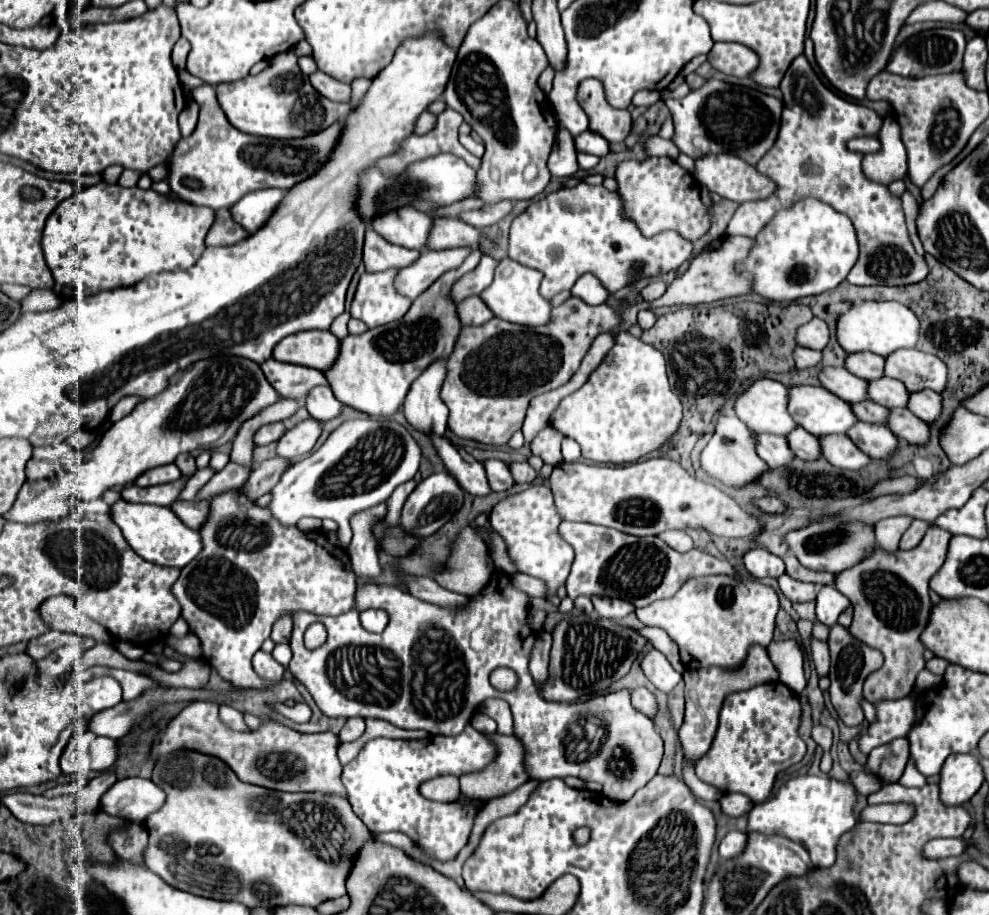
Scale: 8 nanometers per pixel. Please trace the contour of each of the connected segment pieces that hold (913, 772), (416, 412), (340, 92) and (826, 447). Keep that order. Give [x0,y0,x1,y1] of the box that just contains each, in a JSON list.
[[899,758,925,786],[403,360,447,436],[309,72,351,102],[819,434,871,470]]

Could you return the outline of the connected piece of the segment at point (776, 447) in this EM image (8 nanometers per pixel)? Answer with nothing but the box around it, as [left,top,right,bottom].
[753,434,795,468]

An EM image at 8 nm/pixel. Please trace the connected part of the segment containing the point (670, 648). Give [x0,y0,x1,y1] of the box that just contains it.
[641,628,685,672]

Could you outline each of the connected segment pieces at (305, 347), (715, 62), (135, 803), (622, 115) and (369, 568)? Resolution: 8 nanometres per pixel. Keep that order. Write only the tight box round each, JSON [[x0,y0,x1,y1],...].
[[273,332,339,370],[707,42,759,76],[101,778,165,822],[577,78,631,142],[347,502,387,578]]

